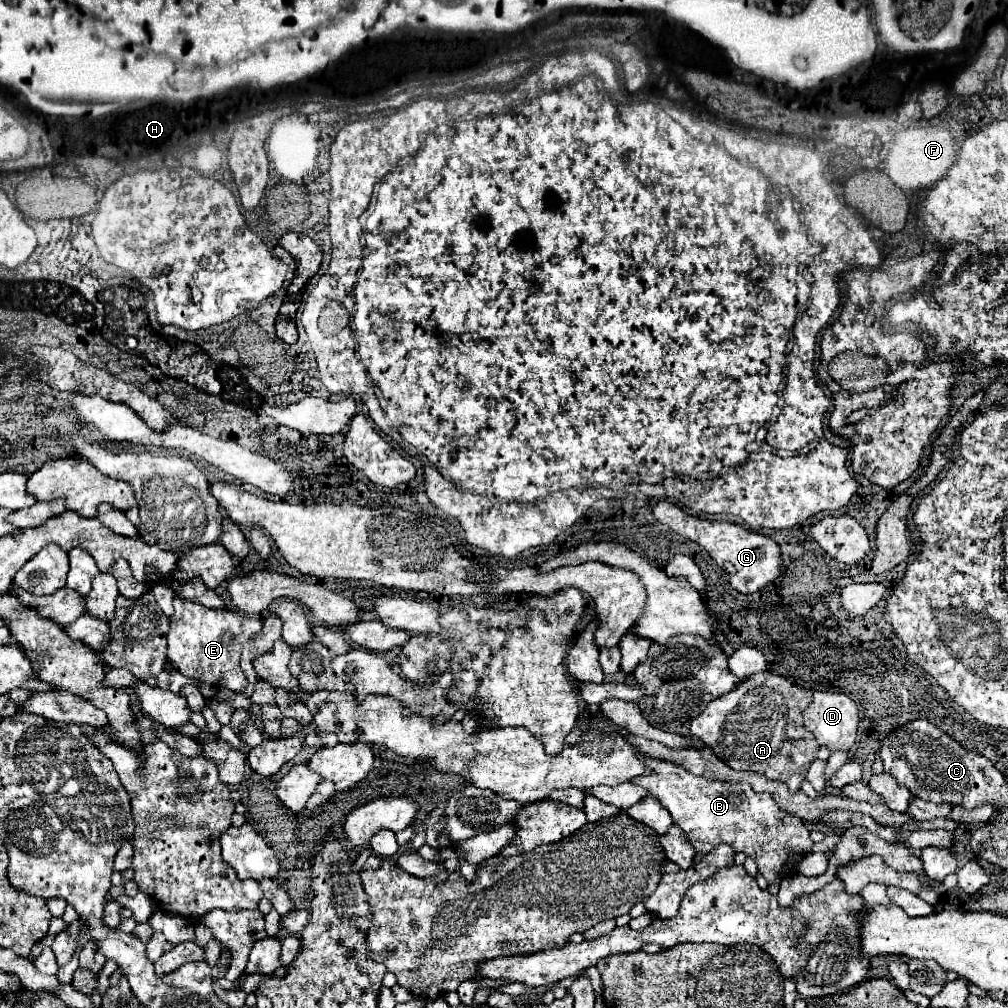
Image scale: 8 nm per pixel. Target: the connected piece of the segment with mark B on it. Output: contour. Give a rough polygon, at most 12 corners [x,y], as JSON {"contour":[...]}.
{"contour":[[641,759],[649,789],[695,851],[727,843],[769,883],[811,853],[771,793]]}

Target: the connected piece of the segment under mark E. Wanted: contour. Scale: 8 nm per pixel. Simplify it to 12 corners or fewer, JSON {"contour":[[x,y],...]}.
{"contour":[[179,595],[167,661],[241,693],[241,647],[263,619]]}

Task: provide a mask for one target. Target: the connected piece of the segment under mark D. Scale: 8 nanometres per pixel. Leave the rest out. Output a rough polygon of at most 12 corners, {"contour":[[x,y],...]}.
{"contour":[[815,691],[803,727],[831,751],[853,747],[857,705]]}

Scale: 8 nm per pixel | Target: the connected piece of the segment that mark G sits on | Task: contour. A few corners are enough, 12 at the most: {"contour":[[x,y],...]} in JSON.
{"contour":[[667,501],[653,515],[753,593],[781,573],[771,537],[705,521]]}

